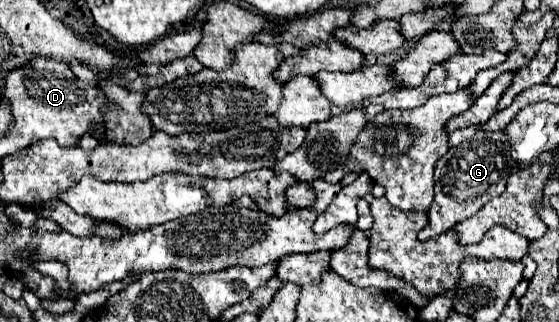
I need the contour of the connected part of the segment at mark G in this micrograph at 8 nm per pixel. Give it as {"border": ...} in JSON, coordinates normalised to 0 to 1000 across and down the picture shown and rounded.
{"border":[[[852,407],[844,432],[809,457],[787,500],[780,500],[776,531],[776,630],[766,649],[769,693],[748,724],[751,748],[784,736],[819,699],[823,686],[844,674],[862,637],[902,593],[905,556],[919,531],[912,481],[909,425],[902,407]]]}

